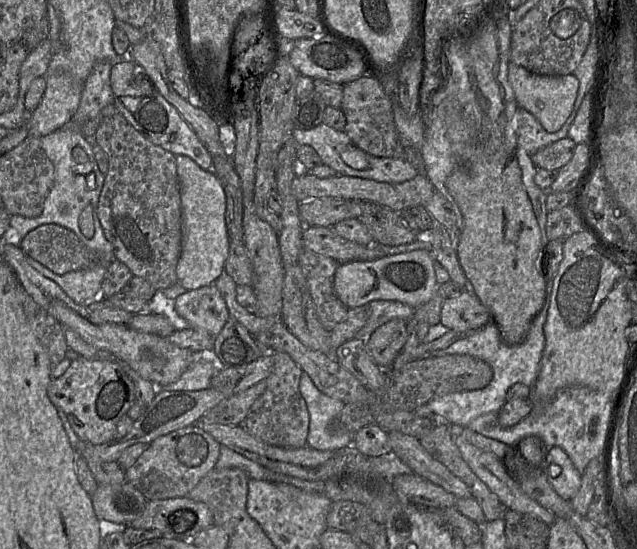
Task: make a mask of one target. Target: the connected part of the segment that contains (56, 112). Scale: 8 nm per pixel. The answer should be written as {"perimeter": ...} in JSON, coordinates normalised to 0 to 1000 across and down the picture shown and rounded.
{"perimeter":[[[91,128],[75,138],[72,171],[47,213],[47,248],[69,250],[96,235],[122,200],[130,151]]]}

